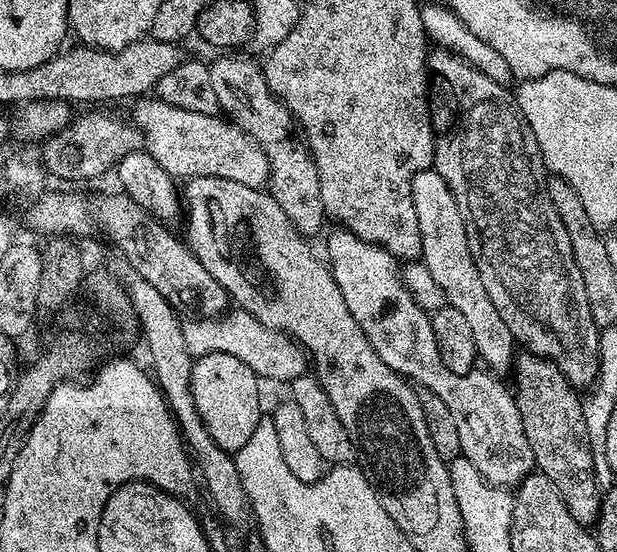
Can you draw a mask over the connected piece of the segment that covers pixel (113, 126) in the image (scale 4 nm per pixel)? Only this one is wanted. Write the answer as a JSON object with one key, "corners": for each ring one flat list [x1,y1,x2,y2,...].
{"corners":[[88,112,85,116,77,115,67,128,57,132,55,136,47,137,44,146,42,164,47,175,49,172,60,180,92,180,95,176,102,175,108,167,111,169,124,155,141,151,144,148,144,135,131,119,119,120,118,117,107,116,104,112]]}

